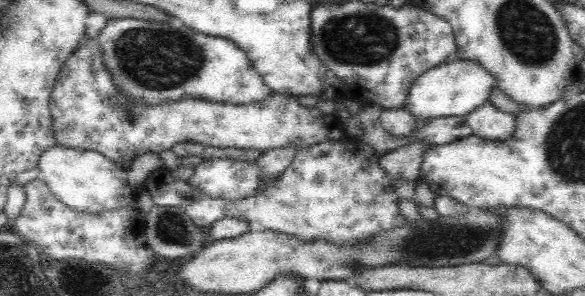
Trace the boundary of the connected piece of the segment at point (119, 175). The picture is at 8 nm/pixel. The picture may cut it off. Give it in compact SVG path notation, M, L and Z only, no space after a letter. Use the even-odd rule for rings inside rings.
M55 144L46 149L38 161L42 179L67 207L87 214L102 214L121 207L123 189L128 185L128 172L107 159L101 152L63 147Z

